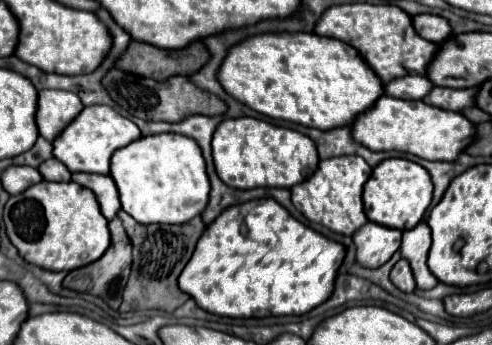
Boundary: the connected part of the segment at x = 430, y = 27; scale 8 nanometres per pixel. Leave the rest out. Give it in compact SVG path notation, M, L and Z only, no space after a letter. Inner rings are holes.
M433 14L413 16L413 26L419 32L419 36L423 36L423 38L435 42L435 44L445 42L453 34L449 22L441 16L433 16Z

